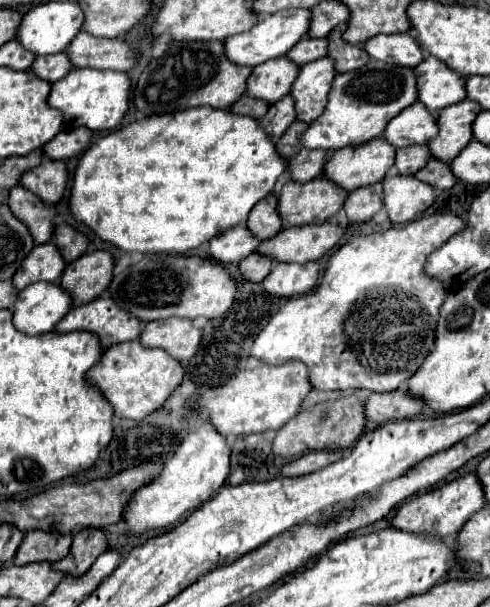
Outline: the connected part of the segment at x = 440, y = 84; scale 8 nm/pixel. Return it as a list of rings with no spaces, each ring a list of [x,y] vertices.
[[[436,57],[424,59],[416,71],[416,89],[418,101],[428,107],[428,111],[436,113],[448,105],[454,105],[466,97],[464,91],[464,77],[444,67],[442,61]]]

